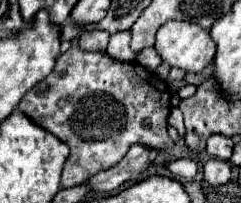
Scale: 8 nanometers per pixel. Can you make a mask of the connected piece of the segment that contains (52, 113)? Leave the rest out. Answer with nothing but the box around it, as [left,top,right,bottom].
[17,39,173,187]

